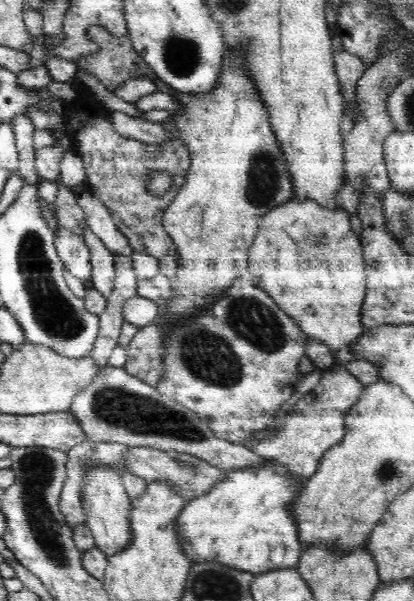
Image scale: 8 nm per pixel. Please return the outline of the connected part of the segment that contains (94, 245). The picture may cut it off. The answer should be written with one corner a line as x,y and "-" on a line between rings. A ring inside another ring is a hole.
85,228
82,238
90,251
92,286
103,298
109,298
114,289
115,264
113,253
89,228

